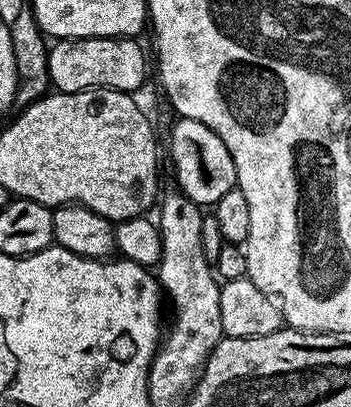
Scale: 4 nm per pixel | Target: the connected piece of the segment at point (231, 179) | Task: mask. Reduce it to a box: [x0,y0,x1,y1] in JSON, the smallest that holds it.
[169,117,237,207]

